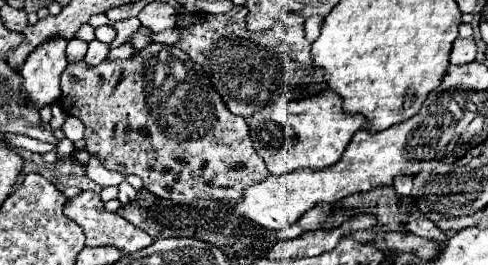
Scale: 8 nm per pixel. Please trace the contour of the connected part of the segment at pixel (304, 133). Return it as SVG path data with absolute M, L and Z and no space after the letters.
M323 90L303 100L277 98L263 110L247 118L249 136L253 148L265 160L271 174L287 174L299 168L327 168L333 166L353 134L363 126L365 118L357 114L345 114L341 108L343 100L333 90Z

